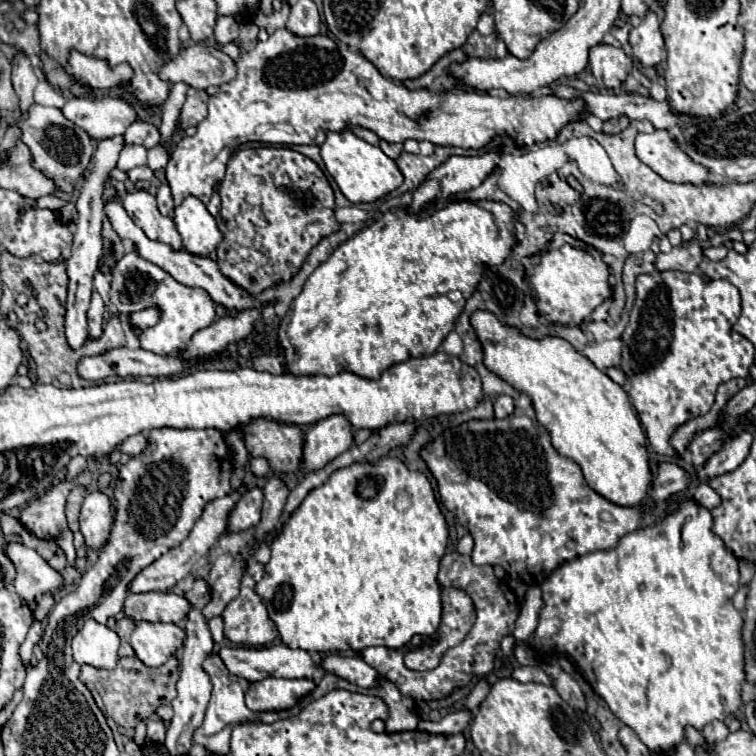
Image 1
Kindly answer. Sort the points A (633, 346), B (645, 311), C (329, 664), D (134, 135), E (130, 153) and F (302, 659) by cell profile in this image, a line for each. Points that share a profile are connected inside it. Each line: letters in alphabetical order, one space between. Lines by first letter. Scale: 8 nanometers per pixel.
A B
C
D
E
F

